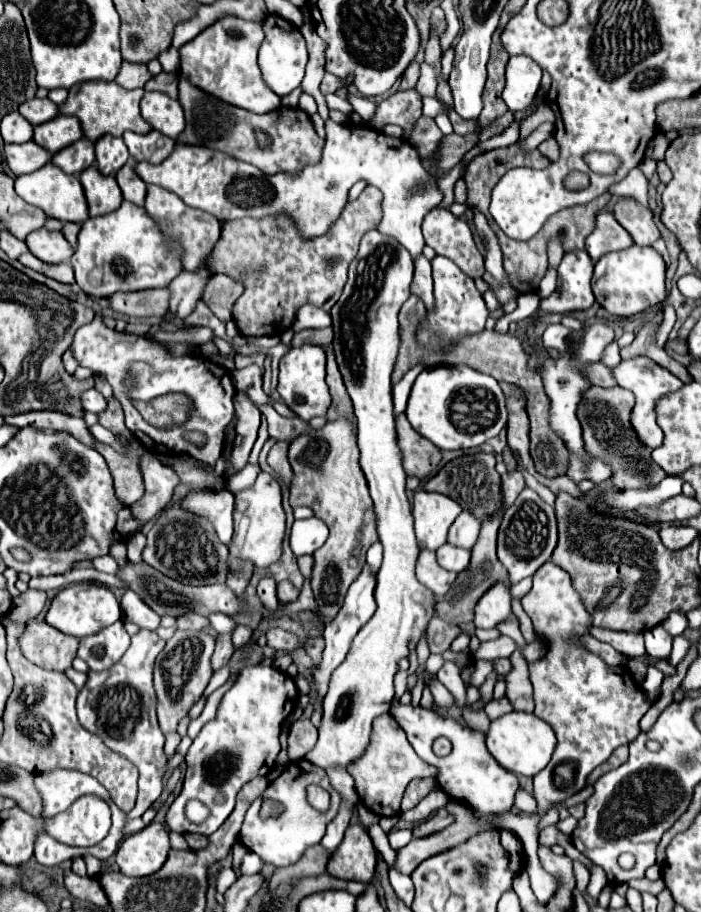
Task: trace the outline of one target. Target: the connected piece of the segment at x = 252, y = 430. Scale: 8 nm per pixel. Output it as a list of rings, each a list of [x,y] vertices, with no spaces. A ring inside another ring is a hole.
[[[237,392],[233,398],[235,404],[235,439],[231,450],[231,462],[237,470],[241,470],[247,464],[249,452],[255,444],[261,412],[259,408],[249,400],[245,392]]]

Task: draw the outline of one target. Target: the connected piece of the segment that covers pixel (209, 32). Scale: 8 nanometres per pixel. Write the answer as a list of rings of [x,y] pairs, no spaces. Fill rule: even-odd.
[[[231,14],[221,16],[179,50],[181,74],[201,90],[215,94],[217,98],[239,108],[247,108],[255,114],[275,110],[279,106],[279,96],[265,84],[257,64],[257,50],[263,42],[263,36],[263,22],[243,20]]]

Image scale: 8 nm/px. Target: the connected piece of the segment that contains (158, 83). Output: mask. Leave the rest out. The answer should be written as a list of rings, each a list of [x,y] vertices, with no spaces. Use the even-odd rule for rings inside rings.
[[[161,72],[145,84],[145,90],[159,90],[169,94],[171,98],[177,98],[177,82],[179,82],[177,72]]]

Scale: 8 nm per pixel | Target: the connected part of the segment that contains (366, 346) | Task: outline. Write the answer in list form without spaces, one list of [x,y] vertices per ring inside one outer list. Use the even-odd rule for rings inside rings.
[[[369,230],[363,240],[357,258],[349,266],[349,280],[339,302],[333,306],[333,350],[337,356],[339,370],[343,374],[343,382],[347,392],[353,400],[353,410],[359,424],[359,450],[361,450],[361,468],[365,472],[369,492],[375,504],[377,514],[377,532],[383,544],[383,564],[377,574],[377,588],[375,588],[375,602],[377,610],[373,618],[359,630],[357,638],[351,644],[347,658],[333,670],[329,680],[329,690],[323,698],[323,716],[319,726],[319,742],[317,746],[305,756],[311,764],[329,768],[349,768],[361,754],[365,754],[373,730],[373,720],[389,710],[389,704],[395,696],[393,692],[393,676],[397,672],[397,662],[407,658],[413,648],[417,646],[421,634],[425,632],[431,616],[435,614],[435,596],[427,590],[416,578],[415,566],[419,554],[415,530],[413,530],[413,516],[411,504],[405,494],[405,472],[401,466],[401,452],[397,448],[397,432],[395,432],[395,414],[393,414],[393,400],[391,400],[391,372],[399,354],[399,322],[397,314],[403,302],[409,298],[409,288],[413,282],[413,258],[409,250],[405,250],[395,238],[383,236],[377,230]]]

